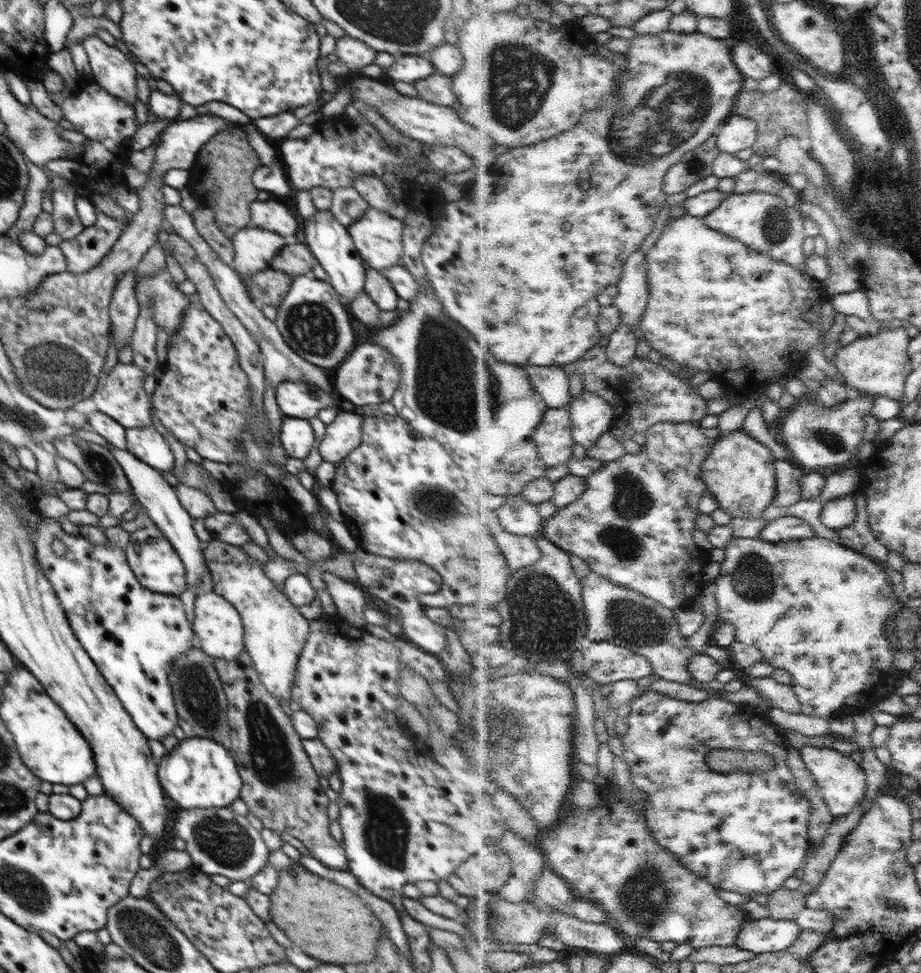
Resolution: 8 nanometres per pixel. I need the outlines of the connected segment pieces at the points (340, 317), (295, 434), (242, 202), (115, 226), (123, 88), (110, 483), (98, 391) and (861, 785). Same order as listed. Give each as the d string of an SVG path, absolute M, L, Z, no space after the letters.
M308 274L298 276L292 282L289 292L277 308L275 323L288 346L304 360L322 369L337 368L356 346L356 336L352 331L354 316L348 313L330 284Z
M284 416L279 434L289 457L304 460L314 448L315 434L308 420Z
M242 126L226 128L226 130L212 136L211 140L202 146L197 155L195 166L190 169L191 180L186 184L199 204L207 206L214 214L216 225L231 238L238 229L246 228L250 221L250 208L252 202L257 201L259 190L253 186L252 172L262 164L257 153L250 146L246 132Z
M95 208L96 221L90 227L84 227L80 235L70 240L63 240L58 247L64 254L68 272L86 274L101 260L118 240L125 224L116 218L109 218Z
M97 35L84 38L82 45L89 58L94 82L110 95L135 106L138 73L134 63L114 45L104 43Z
M66 435L54 439L51 446L59 456L73 462L86 476L86 480L106 487L106 493L130 493L132 508L123 514L124 521L136 519L138 511L144 509L133 494L131 485L123 473L120 463L109 454L108 447Z
M133 362L130 364L116 363L108 374L99 377L95 391L91 394L96 410L110 416L124 428L143 428L152 426L149 400L144 391L144 371Z
M806 744L801 747L804 761L814 774L821 788L821 794L826 799L834 816L847 815L856 811L866 792L868 792L869 777L863 764L858 764L854 758L846 753L830 749L830 747L816 747Z

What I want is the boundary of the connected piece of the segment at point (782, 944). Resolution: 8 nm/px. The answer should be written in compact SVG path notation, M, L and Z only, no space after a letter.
M750 919L744 922L739 944L743 949L756 953L788 950L802 934L802 925L798 919Z

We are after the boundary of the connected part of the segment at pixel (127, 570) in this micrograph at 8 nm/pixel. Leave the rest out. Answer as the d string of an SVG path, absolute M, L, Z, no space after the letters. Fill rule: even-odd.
M40 519L35 547L38 563L46 579L52 583L52 589L64 607L76 639L96 664L138 730L146 739L162 742L163 736L172 735L174 729L177 729L176 703L168 672L181 655L186 655L193 648L195 635L186 618L182 601L177 596L154 592L140 584L128 564L127 553L122 548L109 540L96 544L82 535L68 534L56 519ZM56 538L65 544L65 554L62 556L56 555L52 549L52 542Z

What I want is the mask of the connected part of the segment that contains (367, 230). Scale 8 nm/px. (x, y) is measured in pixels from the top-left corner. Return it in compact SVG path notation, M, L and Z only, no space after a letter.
M370 207L364 216L355 224L348 226L347 230L352 237L360 258L368 263L371 269L382 271L383 269L391 268L391 266L400 265L404 228L405 224L402 221Z

